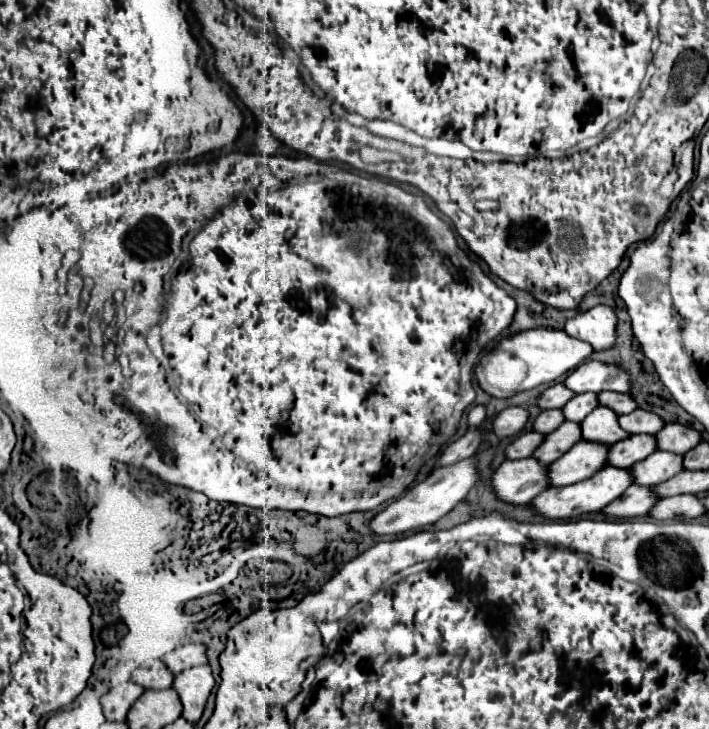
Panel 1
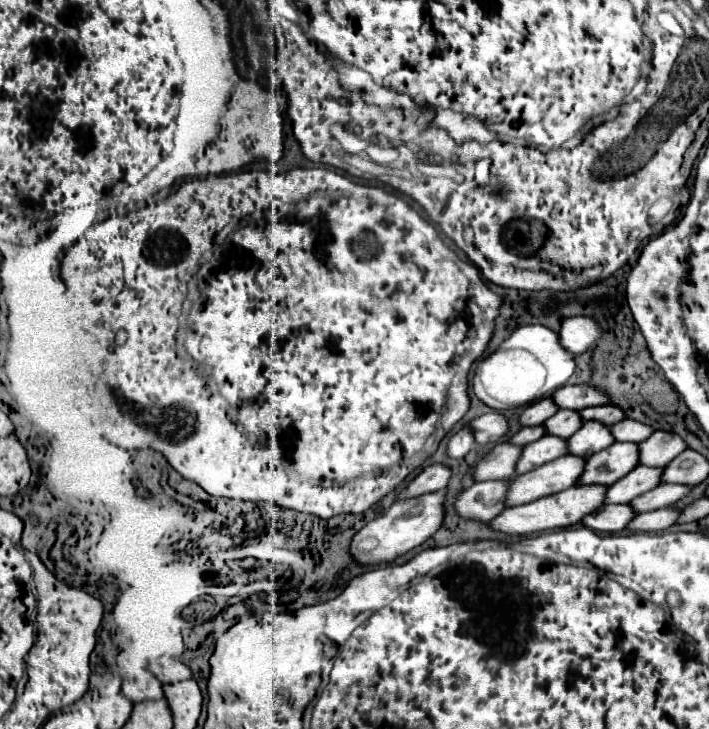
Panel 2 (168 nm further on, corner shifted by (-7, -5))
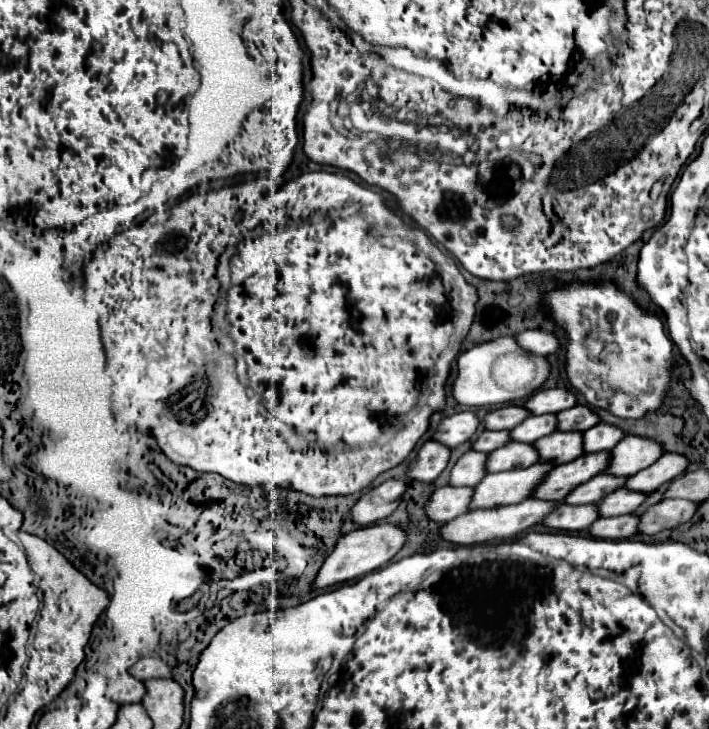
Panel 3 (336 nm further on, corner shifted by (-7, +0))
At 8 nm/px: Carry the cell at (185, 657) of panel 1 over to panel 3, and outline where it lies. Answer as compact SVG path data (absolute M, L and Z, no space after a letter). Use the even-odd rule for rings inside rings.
M143 657L139 659L131 669L129 669L131 675L135 675L137 679L141 681L147 681L147 679L153 679L153 677L173 677L173 671L171 667L159 659L159 657Z

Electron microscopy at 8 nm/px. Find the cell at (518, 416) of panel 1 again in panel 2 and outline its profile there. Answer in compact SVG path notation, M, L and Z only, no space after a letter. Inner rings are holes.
M489 412L489 414L483 414L475 420L471 420L469 428L473 430L477 444L489 444L489 442L497 442L499 438L503 438L507 434L509 422L503 414Z

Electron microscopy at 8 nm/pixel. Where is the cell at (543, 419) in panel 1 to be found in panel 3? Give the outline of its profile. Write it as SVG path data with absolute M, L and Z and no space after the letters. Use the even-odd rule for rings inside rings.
M485 431L485 433L473 443L473 449L491 453L491 451L495 451L495 449L507 445L509 441L511 441L509 431Z

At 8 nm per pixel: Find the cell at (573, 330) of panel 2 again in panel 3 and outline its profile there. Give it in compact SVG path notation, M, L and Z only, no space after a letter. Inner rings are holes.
M533 329L533 331L523 331L519 333L519 343L521 347L527 347L529 351L535 351L539 355L551 355L559 349L559 339L555 333Z

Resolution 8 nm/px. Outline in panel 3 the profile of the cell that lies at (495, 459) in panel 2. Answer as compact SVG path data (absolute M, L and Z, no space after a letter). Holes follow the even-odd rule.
M467 451L451 469L451 485L471 485L475 487L477 483L483 481L483 477L487 475L487 459L489 453L481 453L481 451Z

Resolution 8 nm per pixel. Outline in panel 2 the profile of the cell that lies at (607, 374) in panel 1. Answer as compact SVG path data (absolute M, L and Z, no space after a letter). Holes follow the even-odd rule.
M563 386L559 388L551 400L555 400L557 408L561 410L583 410L583 408L589 408L589 406L601 406L607 402L605 394L599 392L597 388L591 388L591 386Z

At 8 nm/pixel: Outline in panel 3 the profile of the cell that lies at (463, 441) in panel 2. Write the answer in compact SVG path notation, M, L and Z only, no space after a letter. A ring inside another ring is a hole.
M427 441L419 451L417 461L411 465L409 477L423 483L431 483L447 467L449 457L451 457L451 449L447 445L439 441Z

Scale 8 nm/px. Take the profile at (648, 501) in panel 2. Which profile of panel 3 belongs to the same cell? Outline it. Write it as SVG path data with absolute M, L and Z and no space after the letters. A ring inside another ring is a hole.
M621 487L611 495L607 495L603 501L599 501L599 507L603 511L603 517L617 517L617 515L635 513L645 499L647 499L647 493L627 491L627 487L625 489Z

